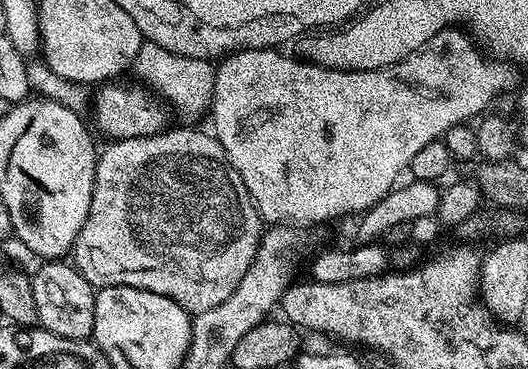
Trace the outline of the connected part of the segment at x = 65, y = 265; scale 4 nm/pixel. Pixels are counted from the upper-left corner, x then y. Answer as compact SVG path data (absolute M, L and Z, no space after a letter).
M43 261L38 265L40 267L31 275L38 326L66 339L90 340L96 288L89 281L85 281L85 277L70 262Z

